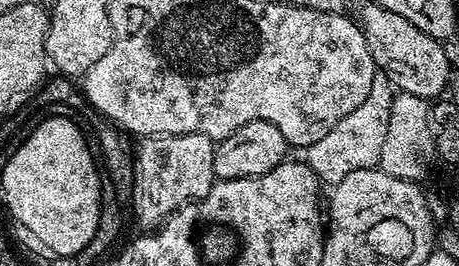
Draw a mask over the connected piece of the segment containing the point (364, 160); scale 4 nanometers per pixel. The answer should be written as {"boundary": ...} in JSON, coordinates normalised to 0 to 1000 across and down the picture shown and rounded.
{"boundary":[[[819,259],[802,365],[793,383],[786,383],[776,414],[763,417],[752,444],[743,444],[741,459],[734,459],[734,470],[725,474],[695,534],[654,560],[651,598],[660,617],[669,617],[712,699],[743,684],[754,654],[765,654],[773,639],[819,628],[828,602],[830,549],[843,504],[858,357],[861,335],[852,297],[834,267]]]}

